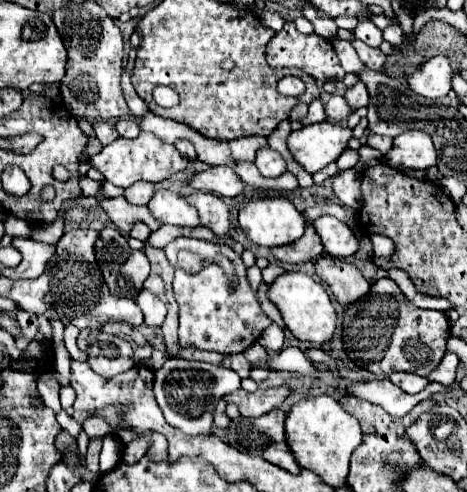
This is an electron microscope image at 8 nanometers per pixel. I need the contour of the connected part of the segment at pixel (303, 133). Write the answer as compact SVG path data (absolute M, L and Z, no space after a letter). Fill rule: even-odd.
M331 121L315 123L293 131L287 139L287 147L293 159L311 175L321 171L325 165L335 161L351 139L353 131Z

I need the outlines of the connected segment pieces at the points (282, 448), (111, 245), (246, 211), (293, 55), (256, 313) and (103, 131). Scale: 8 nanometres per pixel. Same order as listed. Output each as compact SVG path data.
M273 409L257 419L245 419L243 415L231 419L227 441L237 451L249 451L249 455L259 455L291 475L297 475L301 469L285 443L285 417L283 409Z
M107 225L101 233L99 239L95 241L95 259L101 269L101 275L109 287L109 291L115 297L129 297L135 299L143 287L143 281L149 275L149 261L143 251L133 251L127 245L127 239L121 235L121 231L113 225Z
M285 197L249 201L239 209L243 233L257 245L281 247L293 243L305 231L305 219Z
M293 21L285 23L283 29L273 35L273 39L267 43L265 57L271 67L297 67L297 69L303 69L307 75L311 75L317 81L341 81L345 77L345 71L339 63L339 57L337 57L333 45L315 33L309 33L309 35L299 33L295 29Z
M177 237L165 247L165 255L171 265L177 265L177 253L181 249L193 251L205 259L215 257L217 253L227 251L227 259L235 265L235 291L229 287L229 279L223 269L215 263L209 263L201 273L189 275L183 269L175 271L173 279L173 293L179 303L179 345L181 347L195 347L201 351L217 351L217 353L243 353L251 347L259 335L271 325L271 319L261 311L255 293L251 291L245 279L245 265L239 255L235 255L227 245L209 243L191 237Z
M95 121L93 123L93 131L95 131L95 137L101 141L103 147L109 145L109 143L113 143L119 137L113 121Z

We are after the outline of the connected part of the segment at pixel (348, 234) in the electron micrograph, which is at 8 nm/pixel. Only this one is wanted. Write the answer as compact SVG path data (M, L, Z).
M323 215L323 217L315 219L313 225L323 241L325 253L345 259L345 257L351 257L359 251L359 241L357 241L355 233L339 219L335 219L331 215Z

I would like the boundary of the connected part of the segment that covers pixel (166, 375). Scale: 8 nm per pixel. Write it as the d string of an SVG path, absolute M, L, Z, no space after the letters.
M167 359L165 365L155 371L155 399L169 425L181 429L187 435L207 435L213 433L213 409L215 403L235 389L241 387L241 379L233 369L223 369L203 361L187 359Z

